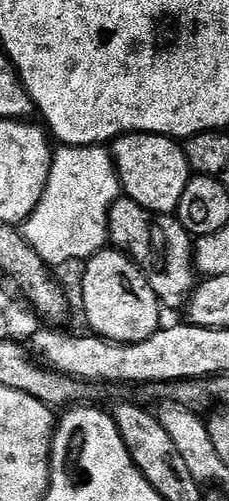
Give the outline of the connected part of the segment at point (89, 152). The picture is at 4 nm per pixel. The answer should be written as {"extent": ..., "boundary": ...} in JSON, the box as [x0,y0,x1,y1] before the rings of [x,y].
{"extent":[22,145,121,269],"boundary":[[[59,145],[54,148],[51,156],[51,181],[49,184],[49,201],[44,201],[33,209],[26,223],[22,224],[23,236],[37,249],[37,257],[45,261],[48,267],[58,269],[62,263],[86,261],[98,251],[108,246],[107,218],[109,209],[121,198],[119,174],[115,168],[115,159],[106,146],[69,147]]]}

